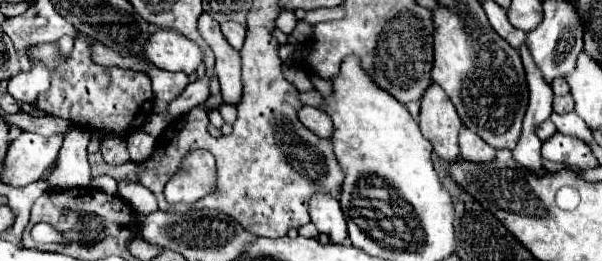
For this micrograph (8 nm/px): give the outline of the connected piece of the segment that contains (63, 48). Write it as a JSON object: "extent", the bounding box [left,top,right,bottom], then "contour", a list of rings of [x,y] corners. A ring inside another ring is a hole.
{"extent":[56,35,74,59],"contour":[[[64,35],[56,41],[56,47],[58,47],[58,53],[60,53],[60,59],[64,59],[66,55],[72,53],[72,47],[74,47],[74,37],[70,35]]]}

